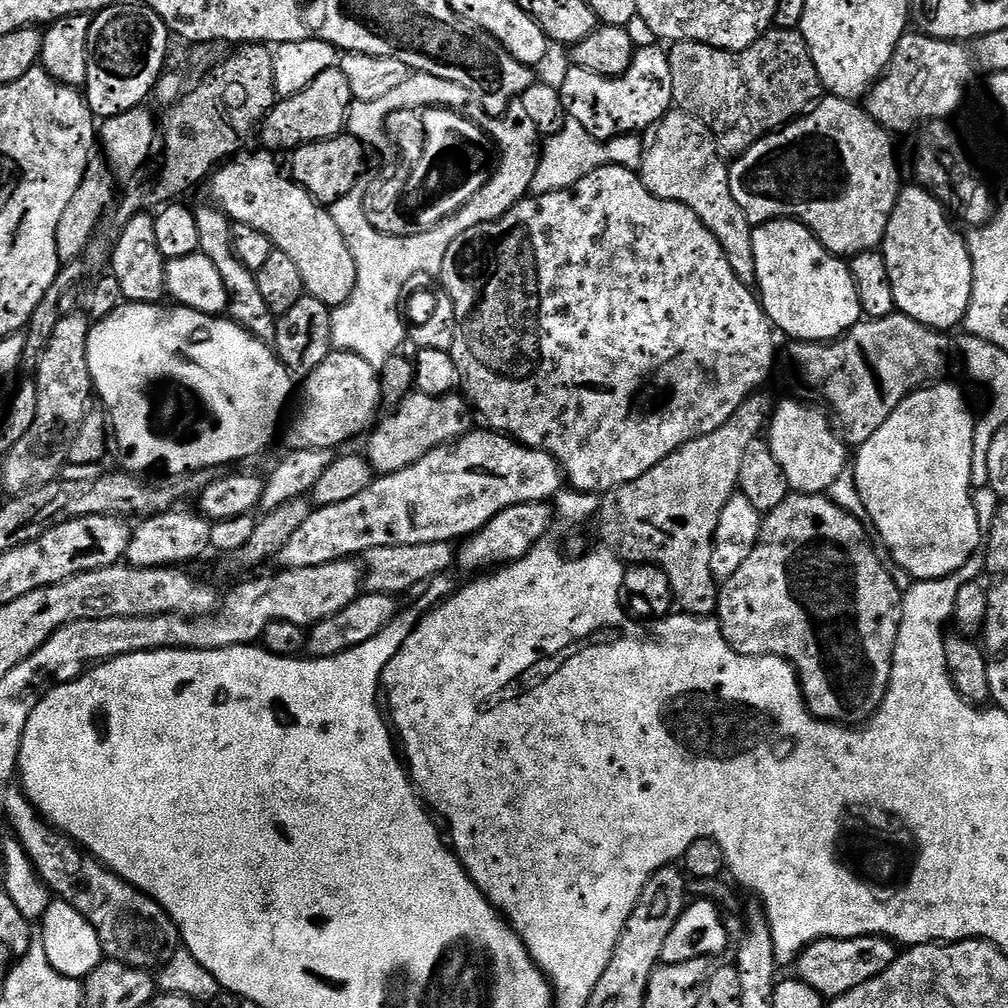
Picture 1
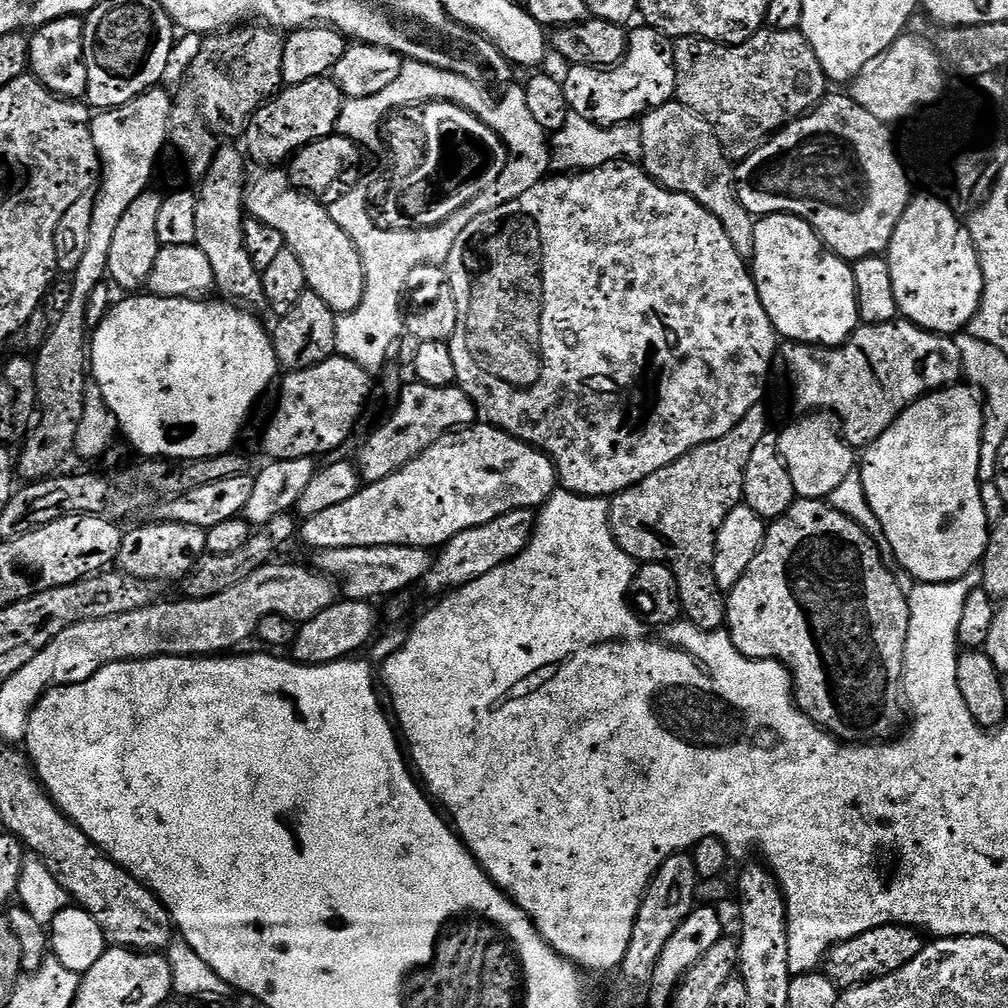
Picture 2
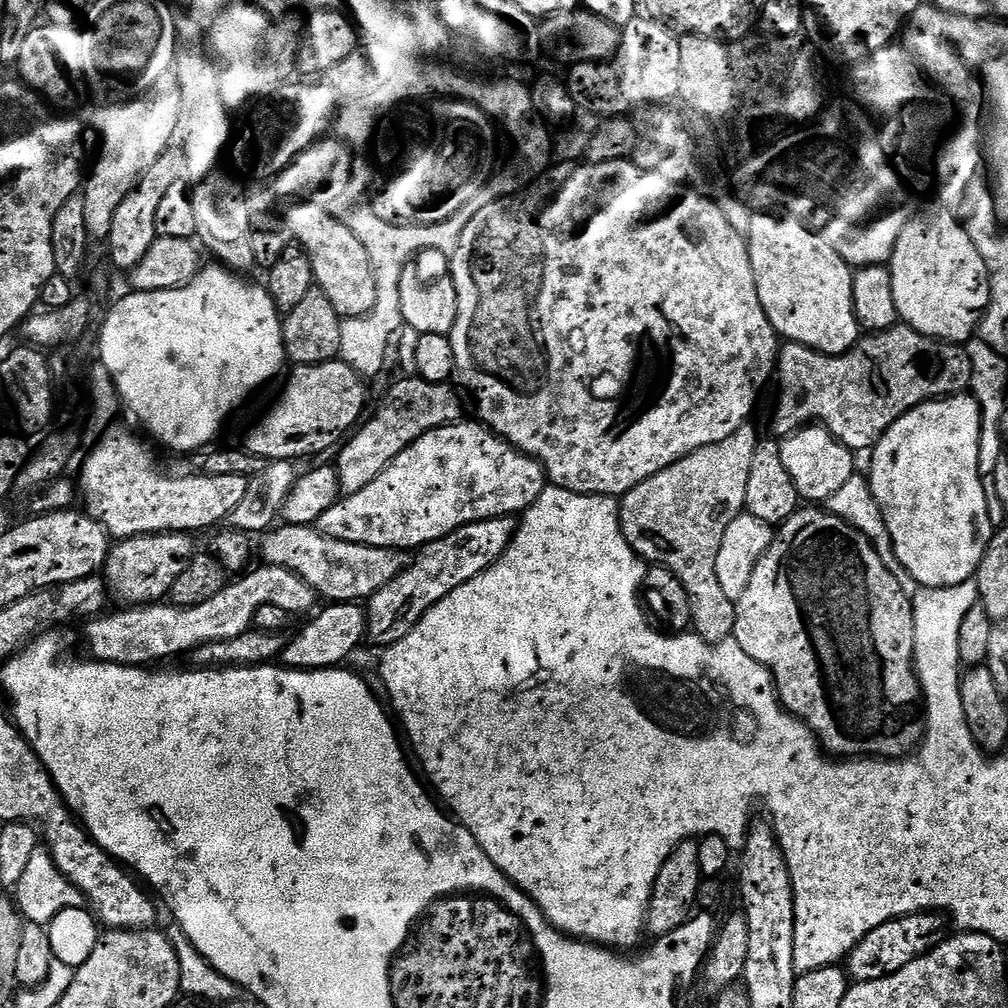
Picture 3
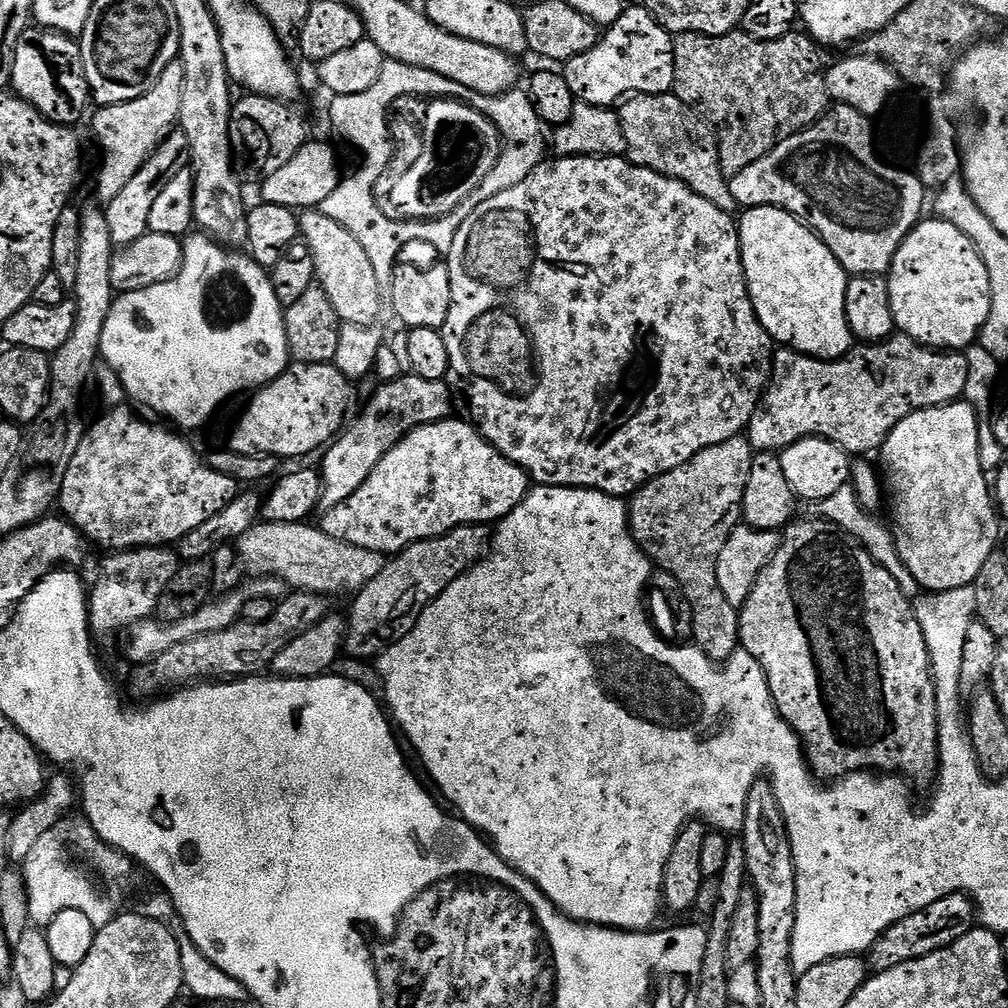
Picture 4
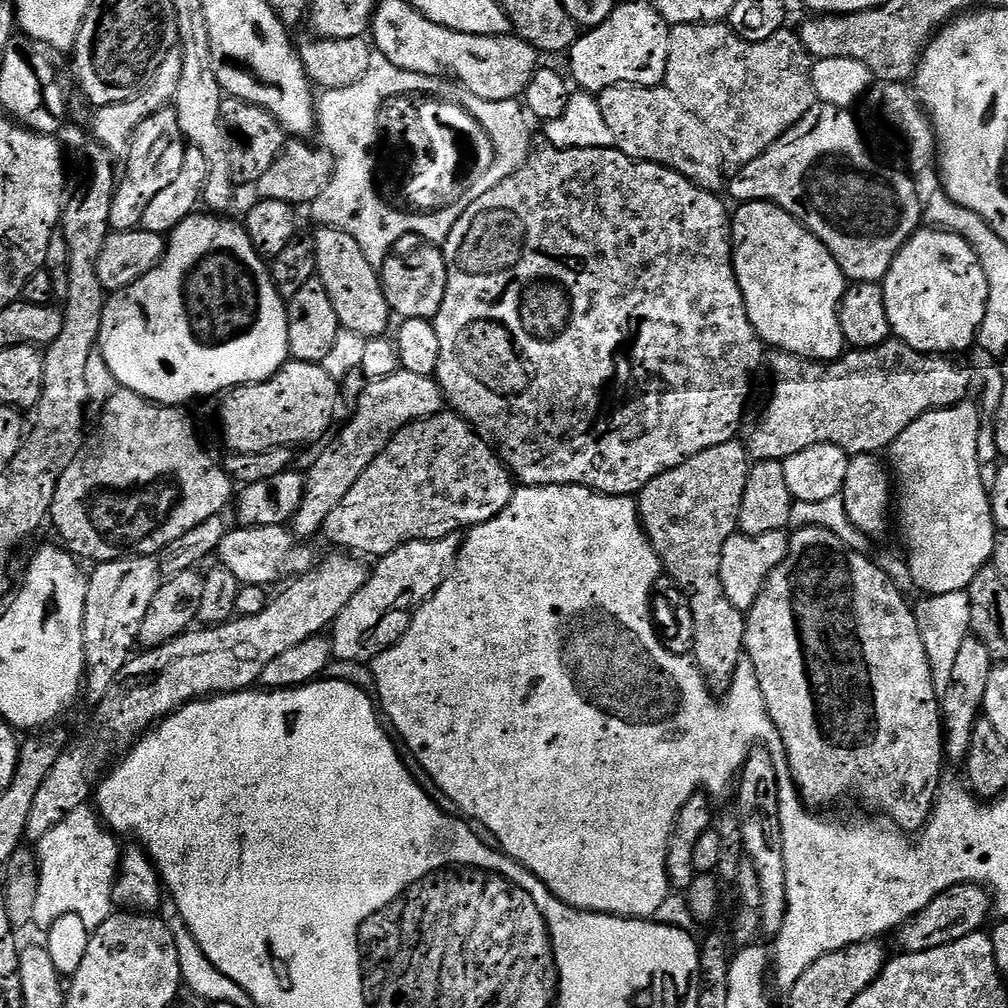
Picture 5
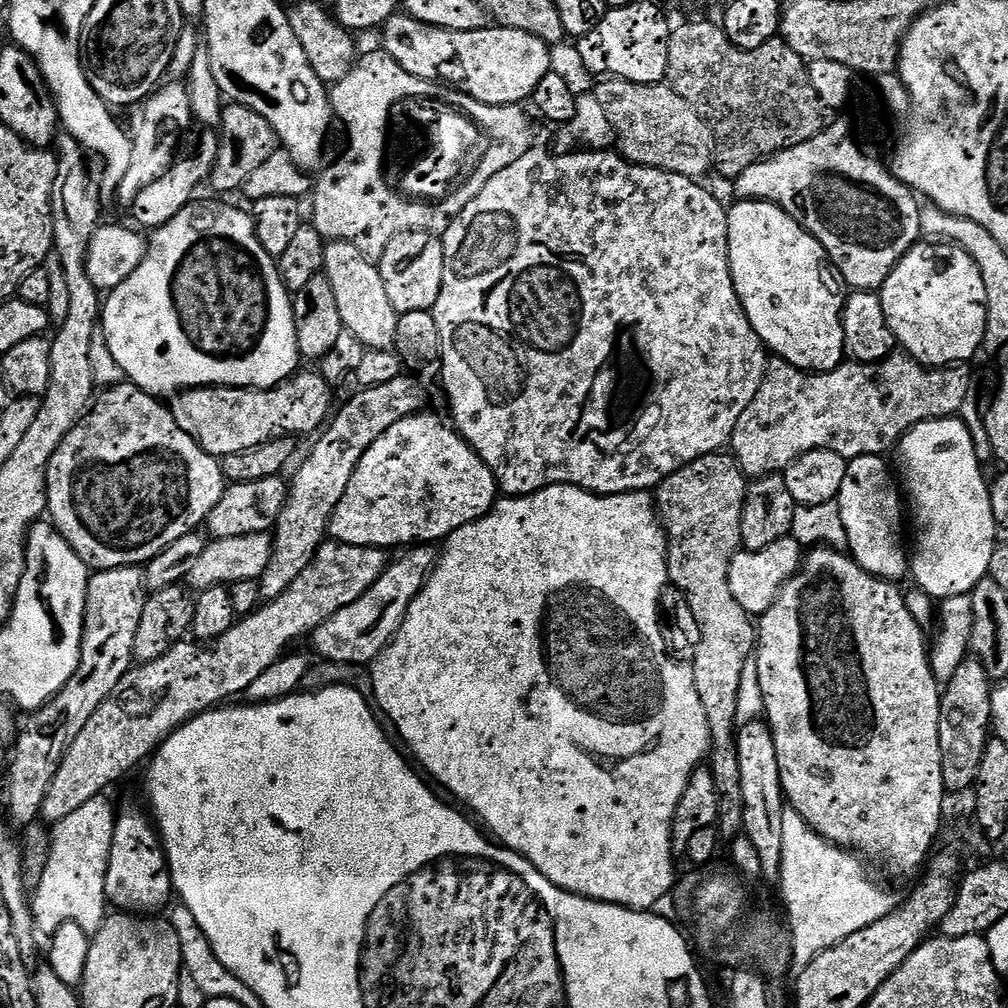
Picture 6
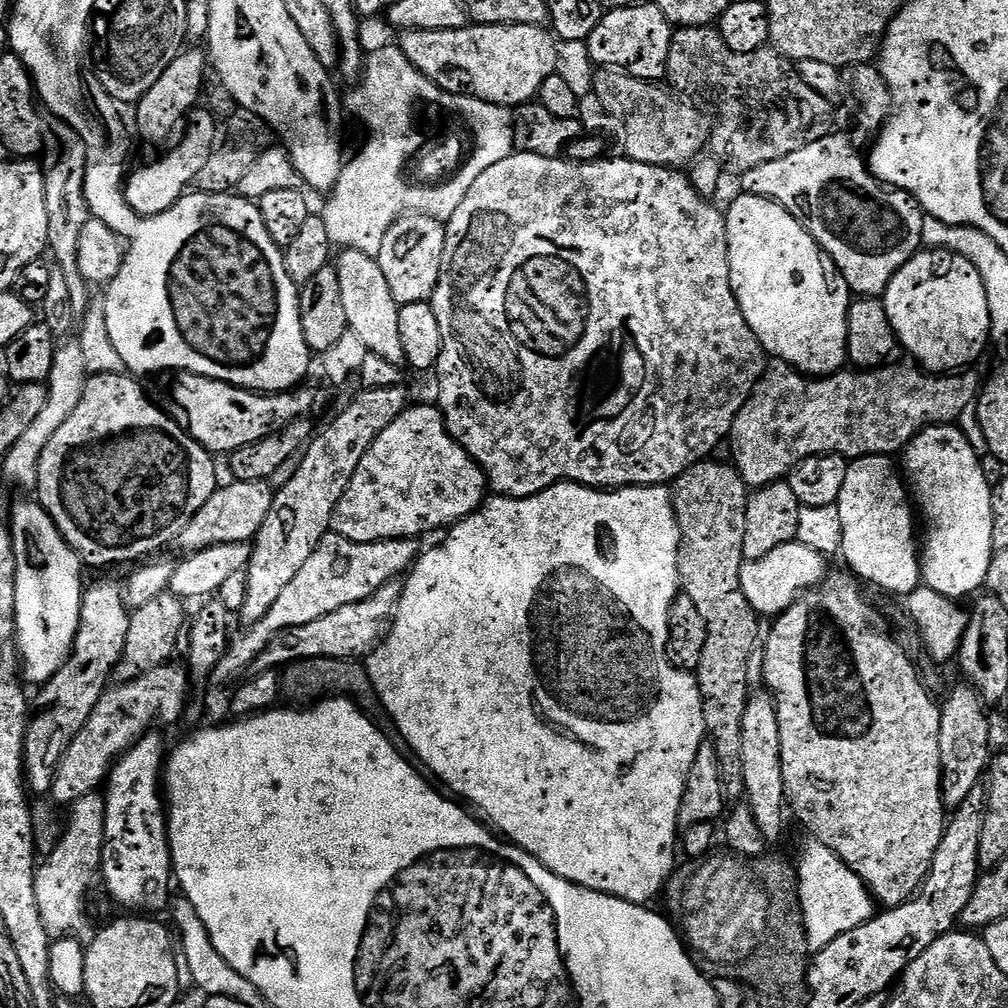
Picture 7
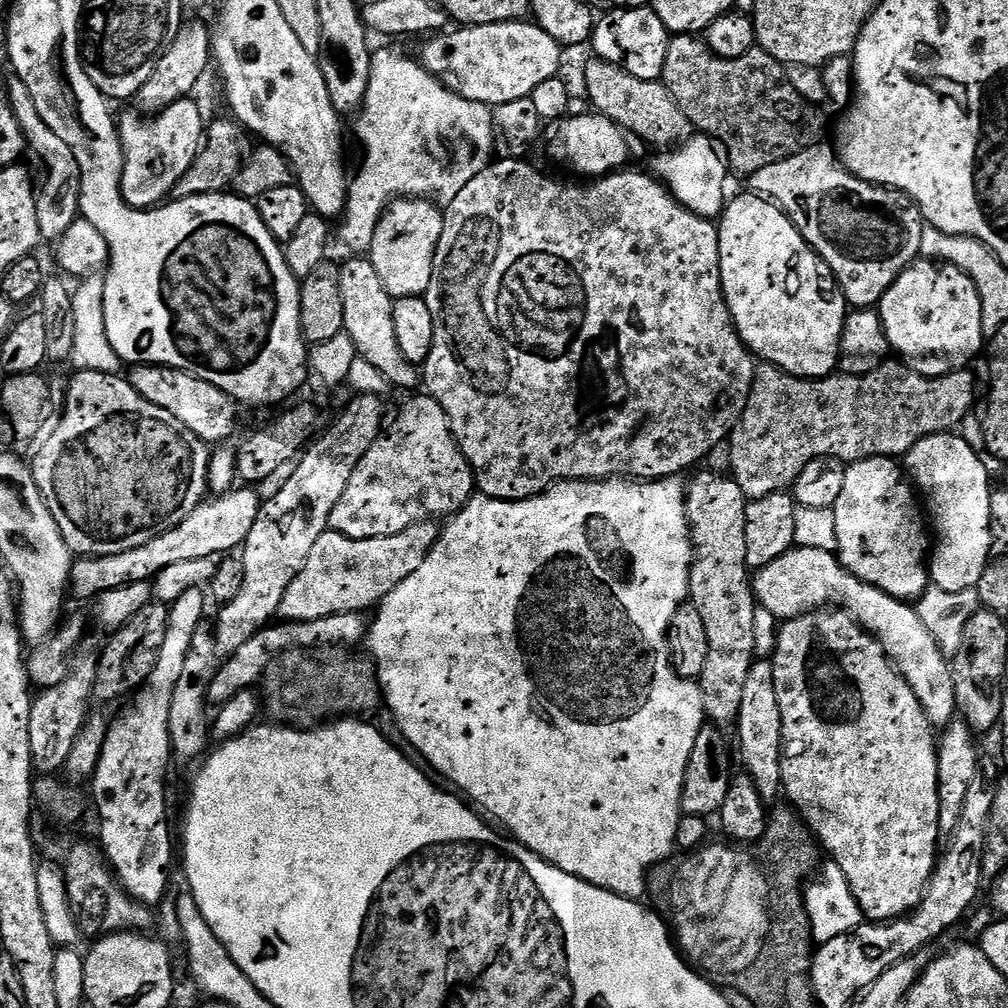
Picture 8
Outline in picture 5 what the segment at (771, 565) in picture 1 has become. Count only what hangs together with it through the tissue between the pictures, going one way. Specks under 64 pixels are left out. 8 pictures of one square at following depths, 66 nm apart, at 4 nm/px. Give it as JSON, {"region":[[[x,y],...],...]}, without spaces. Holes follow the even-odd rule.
{"region":[[[797,528],[791,533],[790,548],[788,557],[781,562],[774,571],[768,576],[764,588],[760,591],[760,596],[754,602],[754,606],[746,614],[746,634],[744,635],[744,650],[747,659],[751,660],[754,670],[758,674],[758,682],[762,690],[762,698],[766,702],[766,710],[768,716],[774,722],[774,726],[778,730],[778,734],[784,743],[784,753],[788,759],[788,768],[792,772],[792,780],[796,783],[796,788],[800,791],[800,798],[813,810],[824,810],[820,808],[828,808],[831,804],[836,804],[839,800],[844,800],[847,796],[857,796],[862,803],[873,813],[879,814],[881,817],[890,819],[899,826],[902,831],[909,834],[916,834],[923,829],[927,824],[928,819],[932,817],[932,809],[935,808],[938,799],[938,793],[941,791],[942,783],[940,784],[940,763],[945,763],[946,757],[944,755],[944,726],[940,714],[941,697],[938,695],[938,689],[935,682],[932,681],[932,671],[930,670],[930,662],[926,654],[926,646],[922,642],[922,634],[918,630],[918,622],[916,621],[916,614],[913,605],[908,605],[909,597],[898,590],[898,586],[892,581],[891,576],[884,571],[879,563],[876,564],[872,560],[867,560],[866,557],[860,553],[855,547],[846,545],[841,542],[834,534],[830,534],[828,530],[821,528]]]}

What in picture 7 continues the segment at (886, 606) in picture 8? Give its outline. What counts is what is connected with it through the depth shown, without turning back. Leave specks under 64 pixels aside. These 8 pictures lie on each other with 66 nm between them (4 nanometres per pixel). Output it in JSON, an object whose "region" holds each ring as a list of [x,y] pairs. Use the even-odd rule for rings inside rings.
{"region":[[[795,542],[778,546],[778,550],[770,550],[766,558],[745,562],[740,567],[742,594],[746,594],[746,602],[750,602],[750,606],[761,617],[775,618],[783,614],[799,598],[800,593],[824,581],[824,564],[826,557],[810,550],[810,546],[802,546]]]}

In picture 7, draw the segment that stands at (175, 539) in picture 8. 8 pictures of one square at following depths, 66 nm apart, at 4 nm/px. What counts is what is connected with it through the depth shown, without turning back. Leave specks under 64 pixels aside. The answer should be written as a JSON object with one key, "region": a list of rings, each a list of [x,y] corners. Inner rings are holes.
{"region":[[[259,480],[258,482],[228,482],[228,485],[217,487],[214,494],[210,494],[210,499],[206,501],[206,506],[202,506],[202,510],[198,510],[198,514],[194,514],[194,518],[190,518],[190,522],[186,526],[186,530],[182,530],[182,534],[178,537],[178,544],[185,549],[185,553],[201,552],[210,546],[222,546],[223,544],[246,544],[255,541],[258,530],[262,530],[262,522],[266,522],[266,514],[270,514],[270,506],[272,505],[272,497],[274,488],[271,483]]]}

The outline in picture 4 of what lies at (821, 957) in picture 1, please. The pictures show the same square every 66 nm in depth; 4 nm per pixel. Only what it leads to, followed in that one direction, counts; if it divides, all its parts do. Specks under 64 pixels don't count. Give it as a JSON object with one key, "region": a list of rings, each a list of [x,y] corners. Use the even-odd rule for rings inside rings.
{"region":[[[955,892],[946,898],[938,898],[938,902],[930,902],[930,906],[894,922],[894,926],[887,928],[868,949],[867,967],[873,973],[885,972],[902,962],[910,962],[926,954],[934,954],[934,950],[942,950],[958,942],[958,938],[972,931],[973,927],[974,905],[964,893]]]}

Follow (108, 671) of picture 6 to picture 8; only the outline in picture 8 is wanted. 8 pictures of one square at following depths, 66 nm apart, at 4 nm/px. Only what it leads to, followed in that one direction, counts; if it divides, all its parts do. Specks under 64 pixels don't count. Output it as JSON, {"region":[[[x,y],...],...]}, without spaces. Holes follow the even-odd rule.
{"region":[[[75,661],[68,677],[52,688],[45,688],[32,701],[30,710],[30,754],[33,769],[40,776],[59,773],[70,758],[70,750],[89,719],[88,700],[93,699],[92,687],[96,681],[97,661]]]}

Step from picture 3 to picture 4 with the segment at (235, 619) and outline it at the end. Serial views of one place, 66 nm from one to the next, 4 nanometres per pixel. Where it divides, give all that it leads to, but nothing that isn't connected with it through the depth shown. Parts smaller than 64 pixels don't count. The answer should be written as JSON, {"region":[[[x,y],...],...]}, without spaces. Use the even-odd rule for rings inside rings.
{"region":[[[261,576],[249,579],[247,583],[237,588],[235,592],[213,599],[198,610],[194,610],[194,614],[190,614],[181,620],[170,620],[167,622],[159,618],[139,620],[126,633],[128,641],[124,644],[124,656],[129,660],[129,665],[132,666],[150,664],[154,658],[158,658],[158,654],[166,654],[166,650],[170,650],[170,646],[178,646],[178,642],[190,642],[190,638],[198,638],[202,634],[214,634],[220,630],[226,630],[232,624],[237,623],[243,617],[244,607],[250,598],[270,598],[279,602],[289,595],[289,592],[290,589],[283,580],[273,576]]]}

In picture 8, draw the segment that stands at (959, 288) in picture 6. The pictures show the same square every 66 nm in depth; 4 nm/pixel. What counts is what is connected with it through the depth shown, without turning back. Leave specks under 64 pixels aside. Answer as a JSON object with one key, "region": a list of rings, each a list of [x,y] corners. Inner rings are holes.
{"region":[[[923,258],[917,259],[915,262],[909,264],[907,270],[896,279],[890,286],[890,290],[886,290],[886,294],[880,300],[878,305],[878,311],[882,322],[884,323],[884,329],[888,335],[888,340],[892,344],[892,352],[908,367],[913,368],[918,374],[923,376],[945,376],[951,372],[958,372],[969,367],[968,364],[980,351],[985,351],[986,348],[986,333],[983,328],[982,318],[982,302],[979,300],[979,292],[976,289],[975,282],[972,277],[962,270],[958,270],[956,264],[942,264],[938,260],[925,260]]]}

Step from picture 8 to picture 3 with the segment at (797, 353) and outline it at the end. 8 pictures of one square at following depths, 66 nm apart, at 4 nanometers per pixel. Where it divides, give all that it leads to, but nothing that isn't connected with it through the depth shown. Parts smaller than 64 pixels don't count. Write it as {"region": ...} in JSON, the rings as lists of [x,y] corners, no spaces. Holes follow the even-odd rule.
{"region":[[[784,214],[753,215],[746,239],[758,298],[777,337],[794,344],[804,344],[826,356],[842,356],[851,350],[856,341],[861,339],[862,329],[852,309],[853,269],[849,264],[821,236],[816,235],[805,221]]]}

